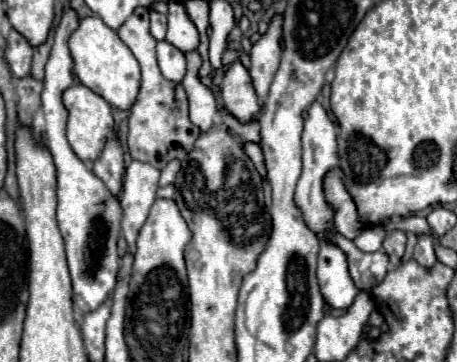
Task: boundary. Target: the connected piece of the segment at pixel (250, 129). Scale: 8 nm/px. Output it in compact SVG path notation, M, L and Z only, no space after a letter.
M226 109L220 111L223 124L234 133L240 135L245 142L254 142L260 145L260 125L257 120L242 123L235 119Z

